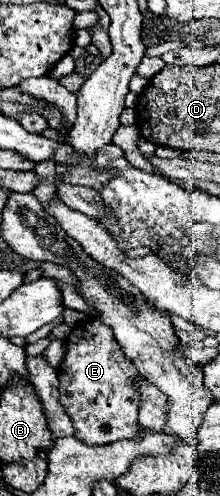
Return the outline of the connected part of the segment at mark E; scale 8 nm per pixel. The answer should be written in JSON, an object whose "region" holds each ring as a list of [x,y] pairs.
{"region":[[[93,318],[87,320],[71,330],[65,338],[65,360],[57,368],[59,374],[59,404],[65,408],[67,416],[73,422],[75,436],[85,444],[111,444],[115,440],[137,436],[139,432],[139,406],[141,406],[141,392],[135,388],[135,380],[143,378],[135,364],[125,356],[123,348],[113,336],[113,330],[105,326],[101,320]]]}

